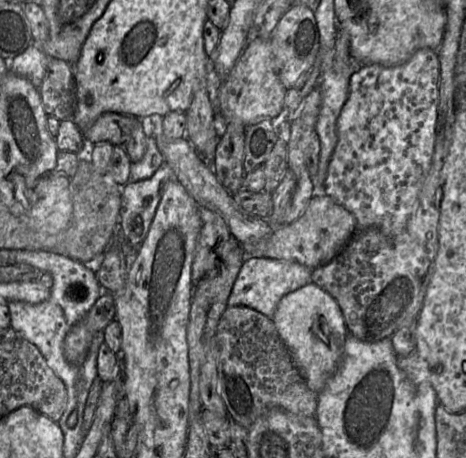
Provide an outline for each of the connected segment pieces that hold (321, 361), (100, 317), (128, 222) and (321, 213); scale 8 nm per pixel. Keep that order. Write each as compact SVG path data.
M309 283L281 298L272 321L308 387L319 394L338 369L348 335L338 303L322 288Z
M103 290L84 318L74 324L64 338L63 354L66 361L81 366L89 353L92 340L97 332L115 319L113 295Z
M164 162L148 179L128 182L121 188L121 207L119 212L119 231L126 245L139 248L147 236L156 208L161 199L166 183L174 178L172 168Z
M318 192L296 221L276 227L267 237L252 243L241 244L241 246L246 257L285 259L315 269L335 258L356 230L355 217L330 196Z

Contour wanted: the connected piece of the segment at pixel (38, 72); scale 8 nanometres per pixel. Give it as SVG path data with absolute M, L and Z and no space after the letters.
M32 42L21 54L11 60L8 71L28 79L36 88L40 88L49 65L49 57Z

